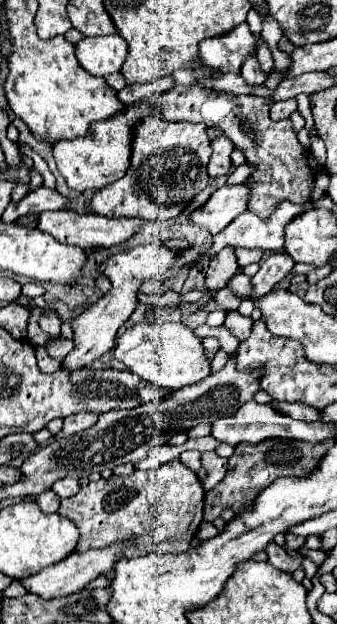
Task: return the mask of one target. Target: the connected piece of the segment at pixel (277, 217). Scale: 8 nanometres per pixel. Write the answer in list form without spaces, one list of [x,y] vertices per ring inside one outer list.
[[[280,201],[280,205],[270,213],[270,217],[258,217],[252,211],[244,211],[240,217],[232,221],[232,225],[226,225],[218,235],[214,235],[212,249],[206,257],[214,257],[220,249],[226,245],[232,247],[256,247],[262,251],[280,251],[284,247],[284,225],[294,217],[300,215],[306,209],[312,209],[314,205],[308,203],[292,203],[292,201]]]

